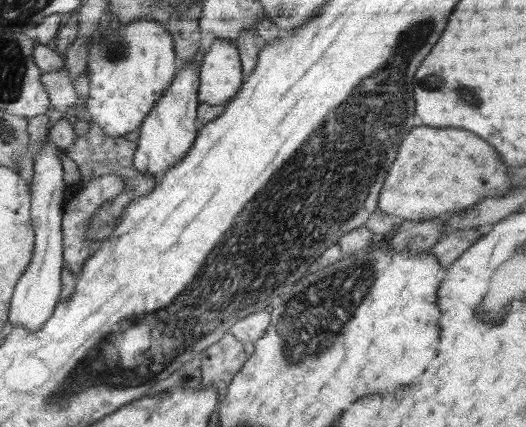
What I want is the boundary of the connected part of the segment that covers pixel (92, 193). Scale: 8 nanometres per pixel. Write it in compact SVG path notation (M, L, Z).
M102 174L91 177L84 185L80 182L70 199L63 204L63 260L64 266L78 277L79 271L83 268L84 262L91 256L98 247L98 242L86 239L86 230L89 228L91 217L99 211L103 203L107 203L123 192L124 184L121 177L116 174Z

